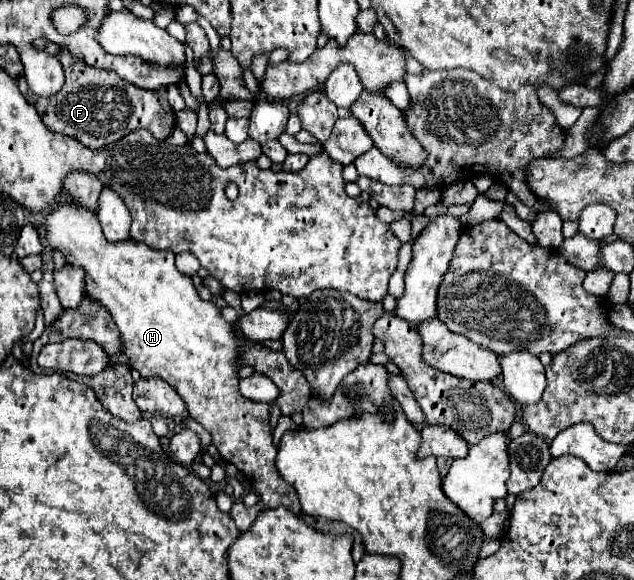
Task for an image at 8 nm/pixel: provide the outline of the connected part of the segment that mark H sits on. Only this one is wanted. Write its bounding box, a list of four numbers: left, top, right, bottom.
[45,202,311,514]

